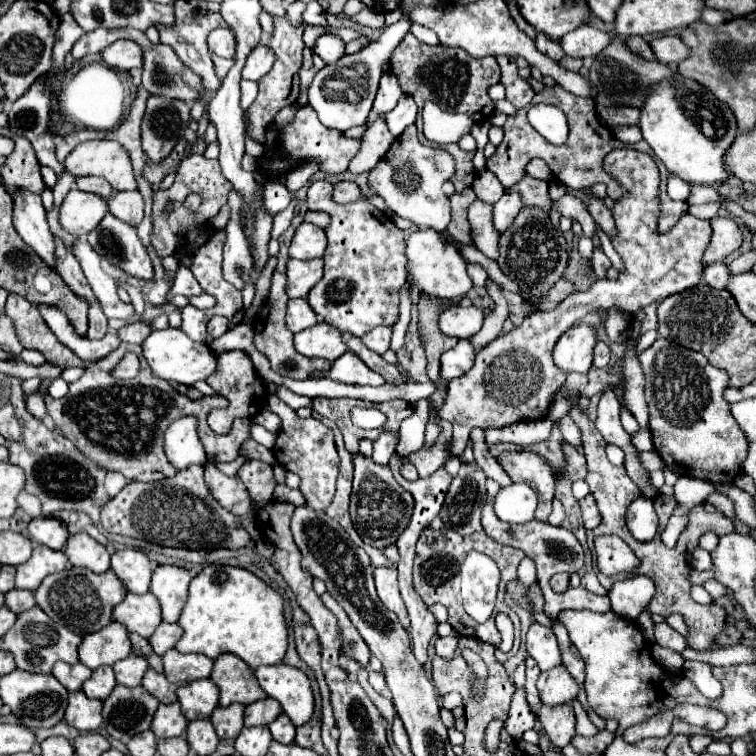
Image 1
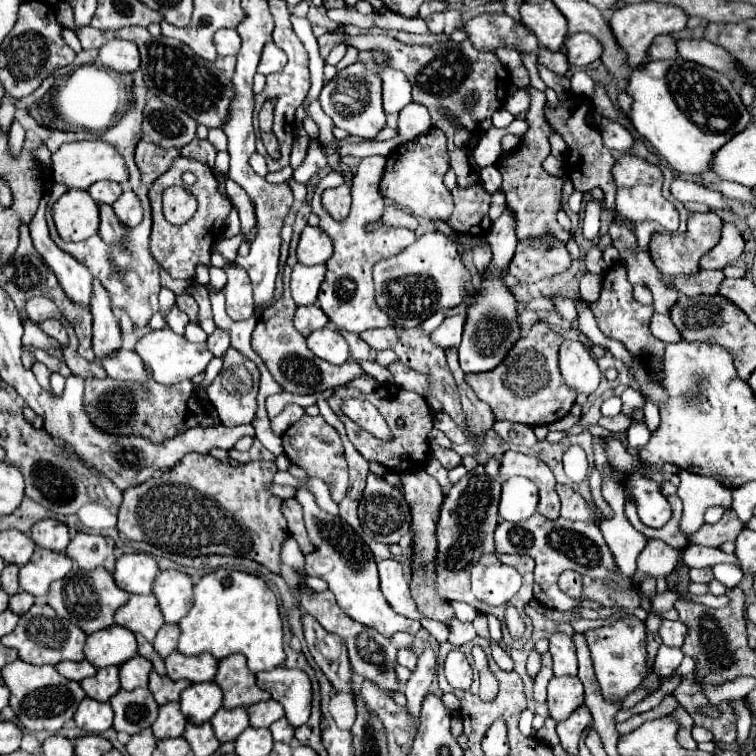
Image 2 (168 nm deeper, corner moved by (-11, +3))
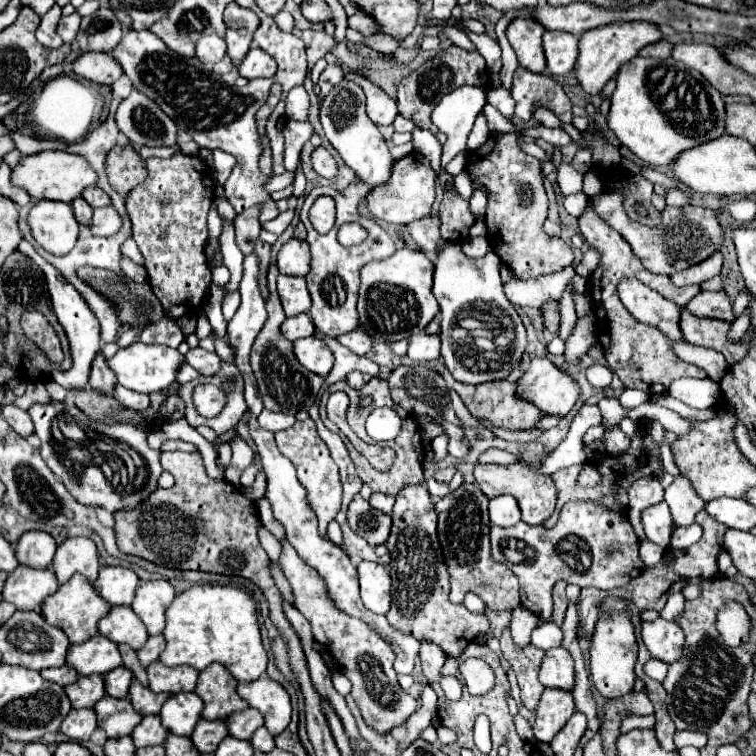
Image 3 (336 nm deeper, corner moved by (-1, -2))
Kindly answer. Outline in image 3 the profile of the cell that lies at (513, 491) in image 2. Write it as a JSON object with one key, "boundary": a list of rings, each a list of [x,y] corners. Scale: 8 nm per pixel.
{"boundary":[[[503,494],[489,500],[489,516],[495,526],[513,526],[521,520],[521,508],[513,496]]]}

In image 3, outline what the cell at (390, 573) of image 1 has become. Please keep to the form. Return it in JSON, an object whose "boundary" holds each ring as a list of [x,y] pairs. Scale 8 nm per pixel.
{"boundary":[[[361,562],[357,570],[365,608],[375,614],[387,614],[391,606],[391,576],[387,568],[377,562]]]}

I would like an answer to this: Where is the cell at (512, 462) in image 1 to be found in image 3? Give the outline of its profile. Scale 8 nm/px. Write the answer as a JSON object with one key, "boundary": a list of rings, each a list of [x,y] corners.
{"boundary":[[[515,462],[515,464],[485,464],[475,468],[475,482],[485,492],[487,498],[495,498],[499,494],[511,494],[517,498],[521,508],[521,520],[527,524],[543,524],[555,510],[555,486],[551,482],[551,476],[541,474],[537,468]]]}

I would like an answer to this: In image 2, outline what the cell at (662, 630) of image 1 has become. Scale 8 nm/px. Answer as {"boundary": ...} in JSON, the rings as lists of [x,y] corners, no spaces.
{"boundary":[[[669,619],[661,621],[659,635],[663,639],[663,645],[667,645],[667,647],[681,647],[683,639],[685,639],[685,633],[687,633],[687,625],[685,623],[669,621]]]}

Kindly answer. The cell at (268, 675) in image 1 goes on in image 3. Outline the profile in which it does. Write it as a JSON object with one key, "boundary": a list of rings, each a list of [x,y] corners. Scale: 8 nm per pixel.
{"boundary":[[[261,676],[253,682],[239,684],[237,692],[249,702],[249,706],[257,708],[265,716],[265,726],[273,732],[273,736],[279,736],[289,726],[291,698],[279,682],[269,676]]]}

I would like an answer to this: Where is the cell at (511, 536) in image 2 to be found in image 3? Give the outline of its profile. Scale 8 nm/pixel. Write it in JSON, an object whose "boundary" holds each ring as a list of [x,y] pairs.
{"boundary":[[[569,502],[563,506],[559,522],[553,528],[545,526],[529,526],[527,522],[519,522],[511,528],[491,528],[491,558],[509,566],[521,584],[520,599],[525,608],[529,608],[539,620],[549,620],[553,612],[553,600],[551,600],[551,588],[555,582],[565,580],[569,584],[577,584],[581,588],[593,586],[603,590],[613,590],[623,586],[633,576],[639,576],[643,572],[643,562],[639,558],[639,538],[633,532],[633,526],[629,520],[615,512],[607,510],[603,506],[591,504],[591,502]]]}

